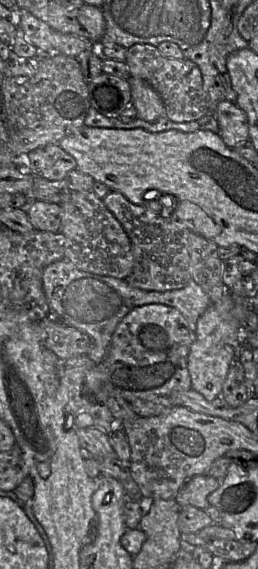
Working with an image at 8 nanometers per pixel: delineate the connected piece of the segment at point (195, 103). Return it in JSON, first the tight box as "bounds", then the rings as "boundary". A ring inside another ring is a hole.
{"bounds":[125,44,211,122],"boundary":[[[134,44],[127,49],[125,64],[130,77],[144,80],[159,94],[165,106],[165,118],[173,122],[191,122],[211,114],[202,74],[194,62],[165,57],[154,45]]]}

